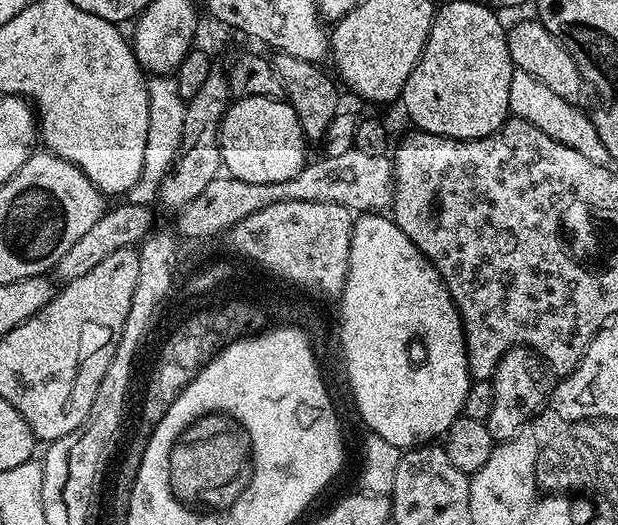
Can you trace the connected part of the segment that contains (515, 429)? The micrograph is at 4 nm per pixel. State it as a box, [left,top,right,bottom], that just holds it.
[486,347,554,443]

